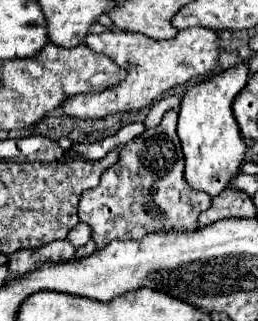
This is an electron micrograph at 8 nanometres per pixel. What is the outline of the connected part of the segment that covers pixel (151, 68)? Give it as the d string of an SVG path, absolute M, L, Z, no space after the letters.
M209 28L179 30L175 38L163 42L149 40L147 36L135 32L109 30L103 34L87 34L85 46L109 56L115 64L119 64L127 72L127 78L121 84L111 86L103 92L77 94L71 96L69 100L63 100L59 106L63 110L63 116L79 118L79 120L105 118L117 112L141 110L143 106L149 106L155 100L159 100L173 86L209 74L217 66L217 58L219 58L219 38Z

